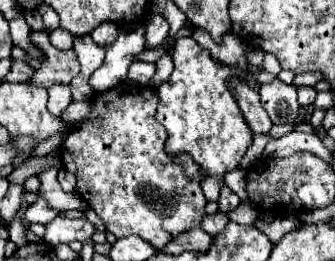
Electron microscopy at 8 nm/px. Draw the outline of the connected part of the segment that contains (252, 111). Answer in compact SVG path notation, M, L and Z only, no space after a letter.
M233 78L231 80L231 90L239 102L239 108L251 128L253 134L269 134L273 122L269 120L269 116L265 114L265 108L259 102L259 94L255 90L251 90L243 80Z

